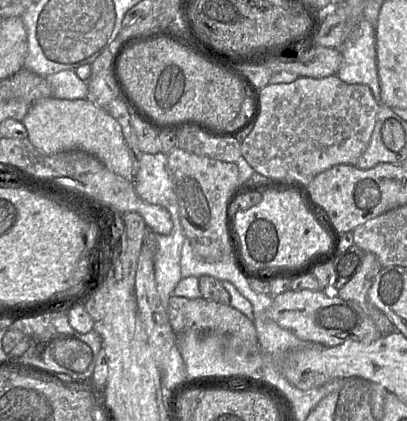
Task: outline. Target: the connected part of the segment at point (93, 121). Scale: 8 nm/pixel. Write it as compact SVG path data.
M42 98L31 105L21 121L31 144L46 155L83 151L101 161L109 170L126 180L134 180L134 165L118 122L103 108L88 99Z

